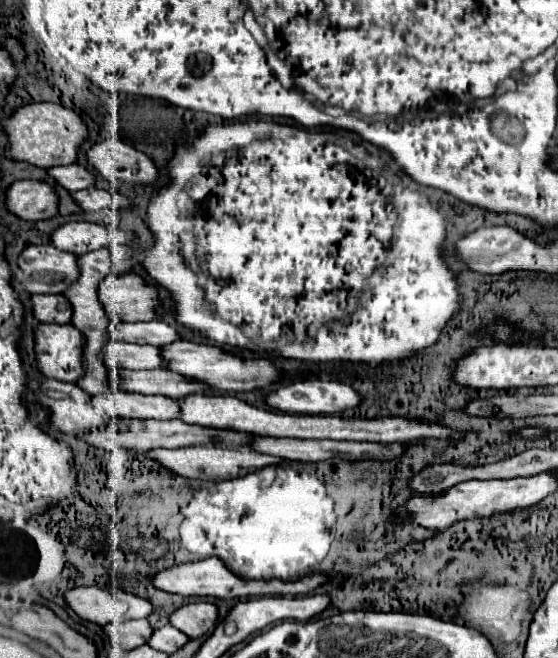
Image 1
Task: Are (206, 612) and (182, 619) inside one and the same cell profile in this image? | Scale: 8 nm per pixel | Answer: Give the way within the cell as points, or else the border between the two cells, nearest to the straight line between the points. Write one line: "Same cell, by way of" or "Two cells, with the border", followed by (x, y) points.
Same cell, by way of (194, 611)

